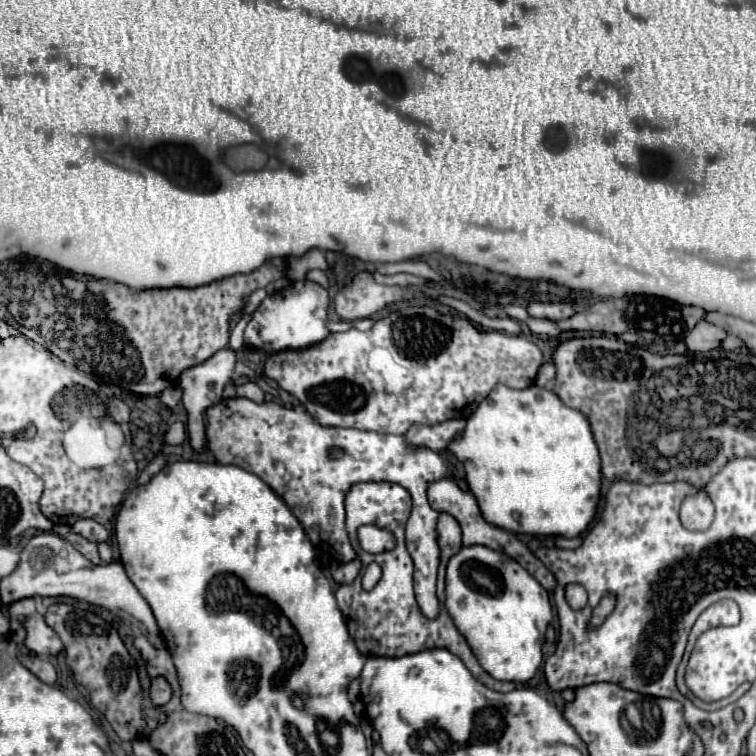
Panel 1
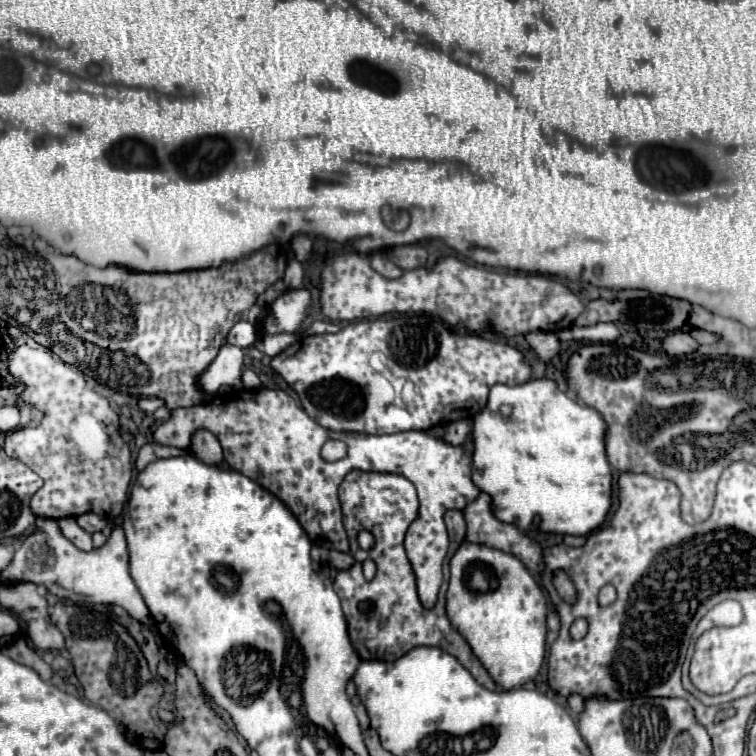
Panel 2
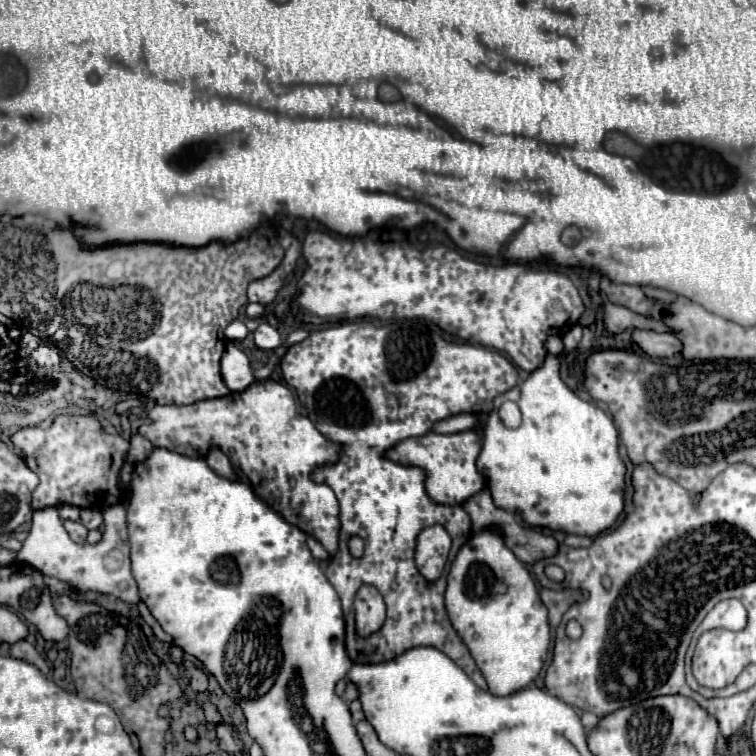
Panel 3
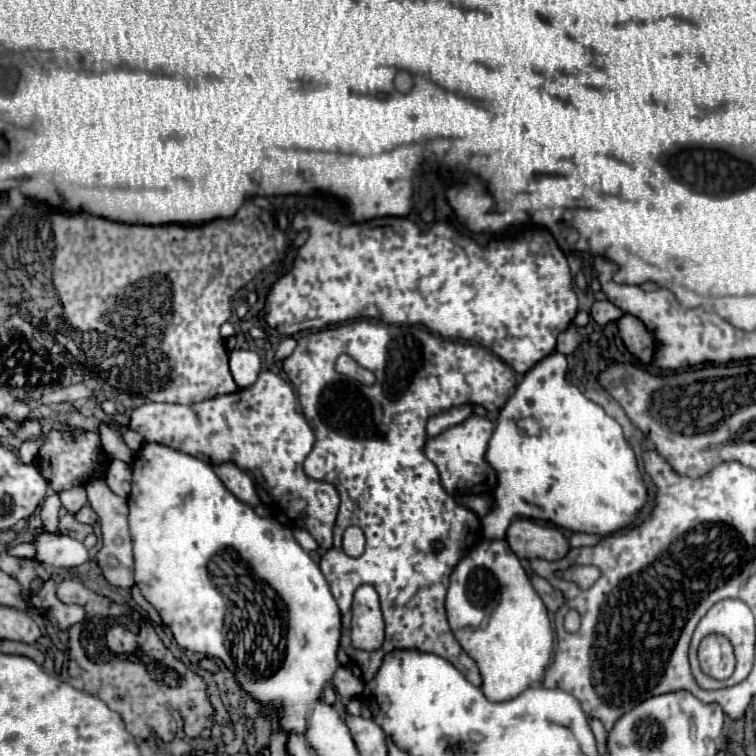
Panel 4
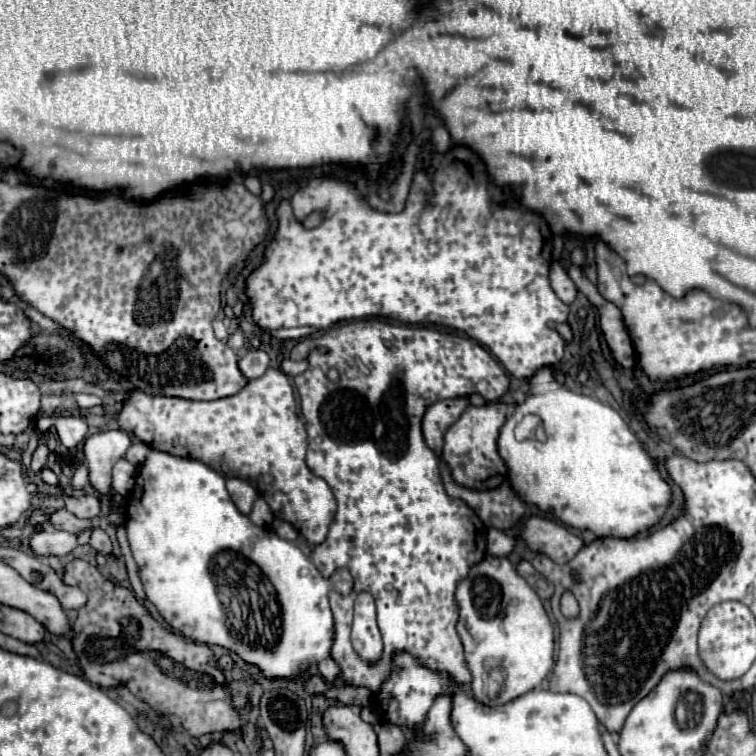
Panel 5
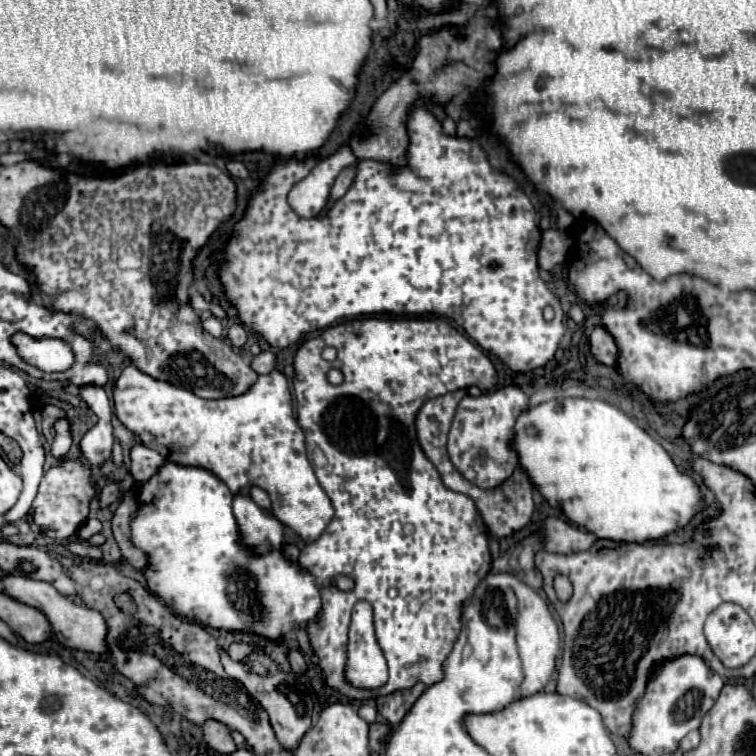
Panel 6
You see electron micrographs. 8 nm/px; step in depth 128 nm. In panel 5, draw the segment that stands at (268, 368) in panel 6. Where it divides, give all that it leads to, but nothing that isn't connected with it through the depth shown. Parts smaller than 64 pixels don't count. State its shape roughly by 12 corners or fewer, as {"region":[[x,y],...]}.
{"region":[[250,350],[240,362],[248,380],[262,376],[270,364],[264,350]]}

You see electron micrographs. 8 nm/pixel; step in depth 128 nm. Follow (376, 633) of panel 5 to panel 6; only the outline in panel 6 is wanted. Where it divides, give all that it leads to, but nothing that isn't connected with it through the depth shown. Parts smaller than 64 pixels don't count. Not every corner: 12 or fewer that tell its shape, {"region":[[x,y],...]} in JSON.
{"region":[[372,608],[352,610],[344,676],[376,690],[388,666],[374,636]]}

